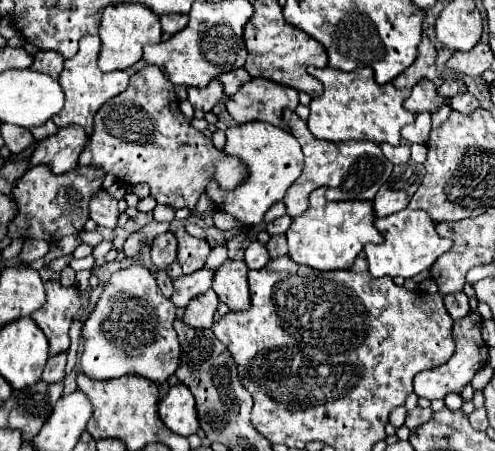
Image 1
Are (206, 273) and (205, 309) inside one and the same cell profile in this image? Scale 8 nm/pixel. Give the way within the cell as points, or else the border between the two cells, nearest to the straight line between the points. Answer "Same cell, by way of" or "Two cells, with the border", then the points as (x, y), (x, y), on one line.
Two cells, with the border (182, 310), (189, 304), (189, 301), (193, 300), (193, 297), (196, 297), (201, 293), (206, 293), (210, 288), (212, 288)

